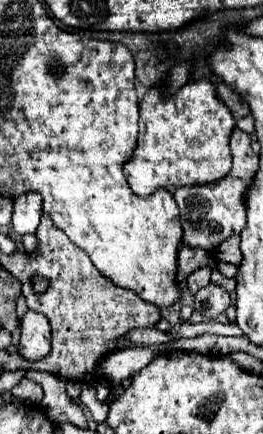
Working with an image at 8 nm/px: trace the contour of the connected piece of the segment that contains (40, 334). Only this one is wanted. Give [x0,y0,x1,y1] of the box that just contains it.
[19,310,49,362]

